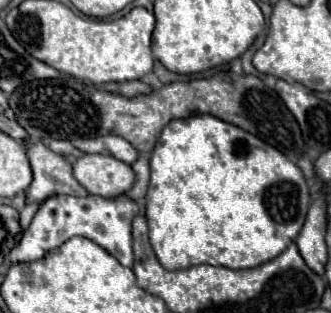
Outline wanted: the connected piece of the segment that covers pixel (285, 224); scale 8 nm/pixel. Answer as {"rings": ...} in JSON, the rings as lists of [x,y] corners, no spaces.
{"rings":[[[193,115],[171,121],[151,155],[151,181],[147,189],[149,241],[159,263],[173,269],[193,265],[223,265],[227,269],[251,269],[275,259],[299,235],[311,205],[309,185],[301,169],[281,151],[213,115]]]}

